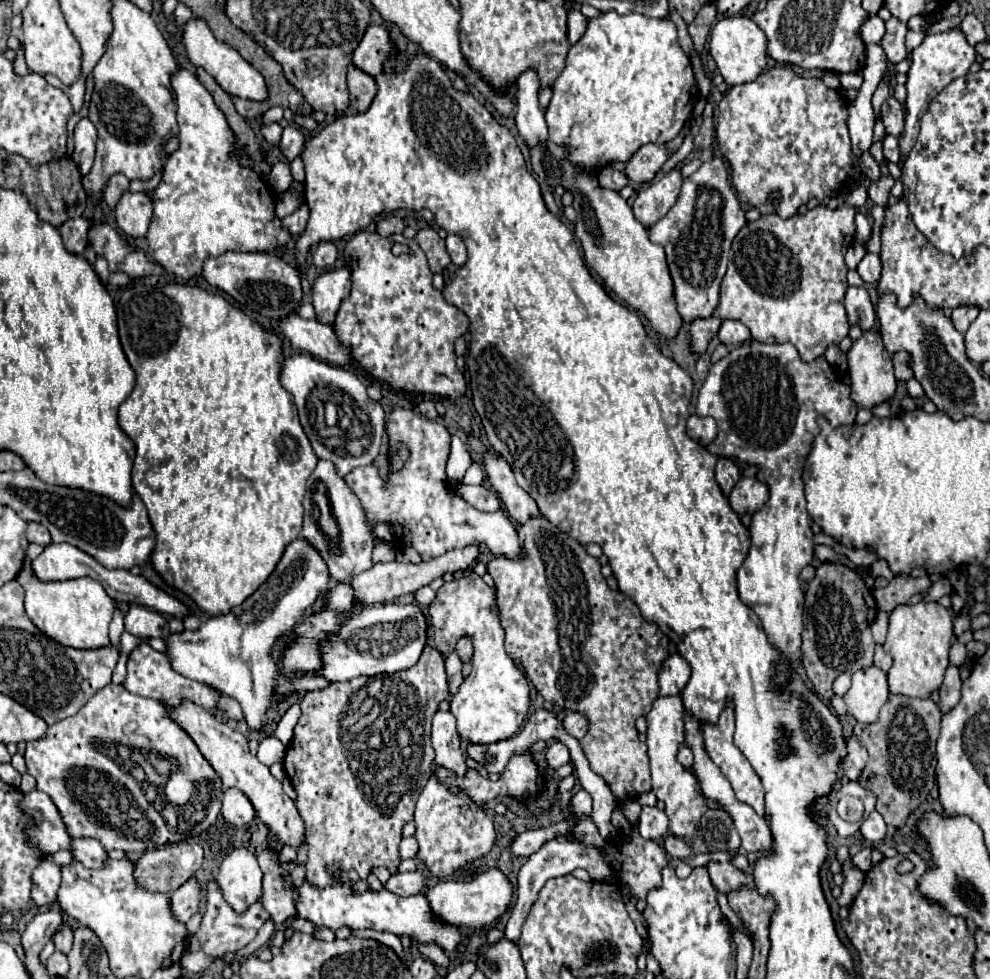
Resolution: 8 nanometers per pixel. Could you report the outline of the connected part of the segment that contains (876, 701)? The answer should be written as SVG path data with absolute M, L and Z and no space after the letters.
M870 666L852 674L852 686L844 694L844 702L850 716L862 724L872 724L878 720L878 712L888 696L886 674L880 668Z

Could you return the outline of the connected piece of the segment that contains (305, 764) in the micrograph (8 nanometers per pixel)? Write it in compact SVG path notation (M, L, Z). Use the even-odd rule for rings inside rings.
M424 646L420 660L408 668L408 670L400 670L396 674L380 674L380 676L360 676L348 682L330 682L326 688L322 690L314 690L314 692L306 692L306 696L302 698L300 706L302 706L302 716L294 728L294 738L290 742L290 748L286 750L284 756L284 770L292 782L292 786L298 792L298 812L306 822L306 840L308 840L308 860L306 860L306 878L312 886L316 888L328 888L334 884L352 884L358 880L366 880L368 872L374 866L384 866L388 868L390 874L396 874L396 868L400 864L400 856L398 856L398 844L402 840L402 826L406 822L412 820L414 816L414 804L416 804L416 796L420 794L420 788L424 788L424 784L428 782L428 776L432 776L432 766L434 766L434 750L430 744L430 722L434 712L438 710L438 704L442 700L448 700L448 682L446 682L446 670L444 670L444 656L432 648L432 646Z

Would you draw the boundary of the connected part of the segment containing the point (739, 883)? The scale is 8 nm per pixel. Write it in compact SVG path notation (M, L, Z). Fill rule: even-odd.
M710 862L708 864L708 872L712 878L712 886L716 892L734 892L740 890L744 886L748 886L748 878L744 872L740 872L738 868L732 866L732 862Z

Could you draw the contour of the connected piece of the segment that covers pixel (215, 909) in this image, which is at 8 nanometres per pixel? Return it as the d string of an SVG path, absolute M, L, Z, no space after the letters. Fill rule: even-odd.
M210 880L206 886L206 912L202 916L202 924L196 932L196 938L200 940L202 952L210 958L220 958L226 952L236 952L240 948L244 948L248 942L252 942L258 934L258 930L262 928L262 924L270 918L270 914L264 910L262 902L254 902L248 906L246 912L236 912L222 896L222 890L218 886L218 882Z

